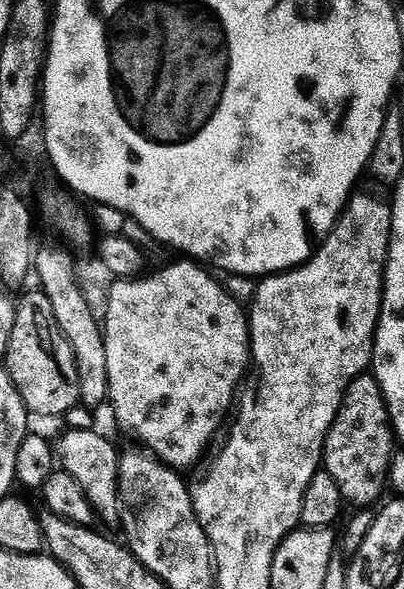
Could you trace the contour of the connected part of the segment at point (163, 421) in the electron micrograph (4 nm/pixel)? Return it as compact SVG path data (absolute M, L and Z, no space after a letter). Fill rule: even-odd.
M189 258L179 259L179 264L170 264L159 272L151 271L133 279L115 279L110 288L110 297L106 300L106 320L104 316L104 335L106 337L106 357L108 358L108 382L110 391L108 401L115 408L117 423L127 428L135 436L137 443L145 451L153 452L158 459L175 470L190 468L202 460L202 455L210 448L210 443L218 436L230 407L234 404L234 395L238 392L238 383L246 376L246 371L252 368L252 337L247 309L238 305L234 296L229 296L201 263Z

